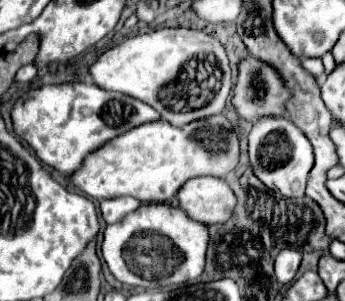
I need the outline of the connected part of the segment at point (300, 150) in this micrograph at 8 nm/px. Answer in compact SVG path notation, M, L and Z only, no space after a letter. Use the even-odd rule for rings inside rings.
M282 116L258 120L248 134L248 150L256 178L260 178L270 190L280 192L286 198L304 196L308 172L314 166L314 148L304 132L300 132L300 128L294 126L290 118Z

